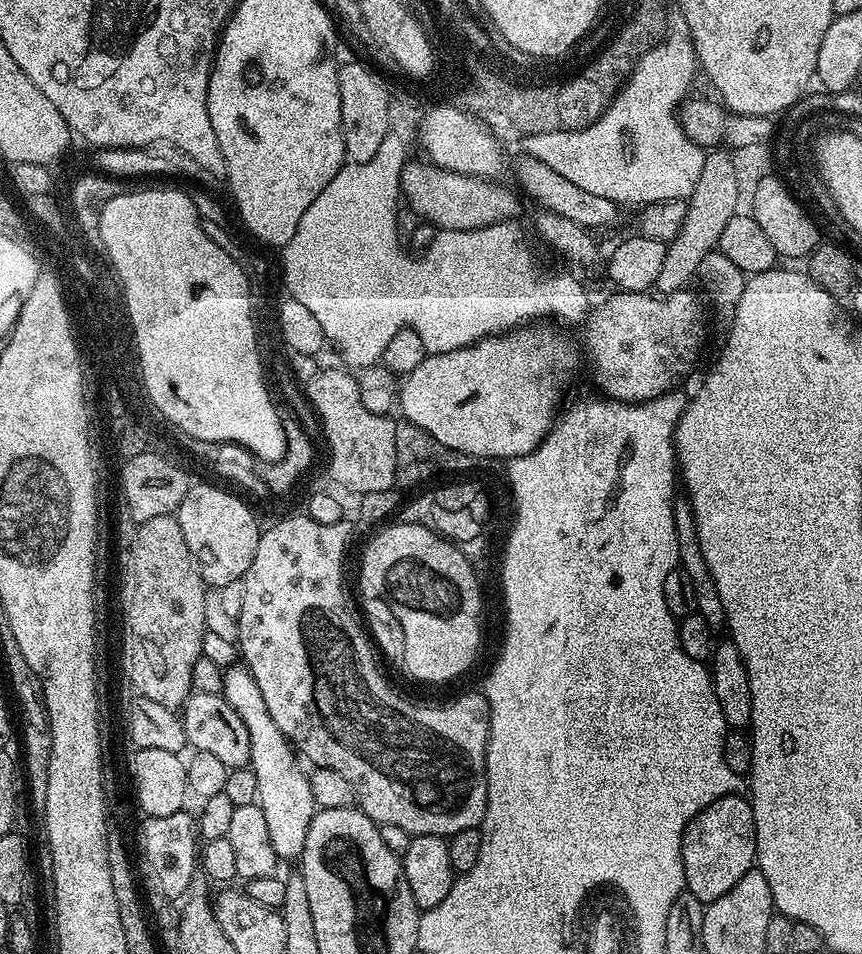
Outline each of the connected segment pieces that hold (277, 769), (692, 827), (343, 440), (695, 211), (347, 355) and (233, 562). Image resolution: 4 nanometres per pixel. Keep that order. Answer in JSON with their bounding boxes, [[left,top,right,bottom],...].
[[222,665,316,859],[682,795,756,902],[306,367,392,491],[654,151,736,294],[282,130,589,369],[174,483,262,590]]

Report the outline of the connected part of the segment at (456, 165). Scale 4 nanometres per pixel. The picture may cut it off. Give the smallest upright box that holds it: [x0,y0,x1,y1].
[418,106,505,180]

